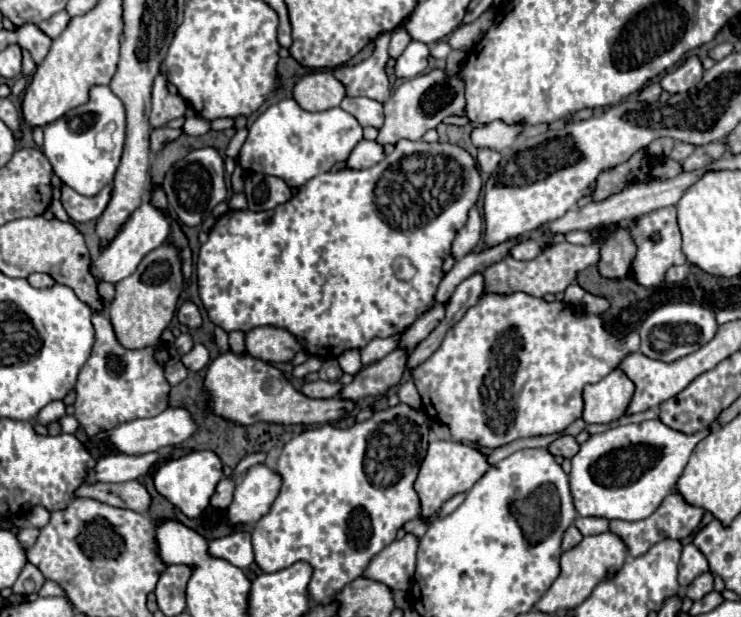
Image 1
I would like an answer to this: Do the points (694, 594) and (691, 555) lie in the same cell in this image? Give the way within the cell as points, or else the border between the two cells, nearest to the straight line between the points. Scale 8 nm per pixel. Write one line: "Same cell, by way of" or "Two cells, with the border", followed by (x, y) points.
Two cells, with the border (683, 592), (698, 575), (707, 573), (709, 570)

